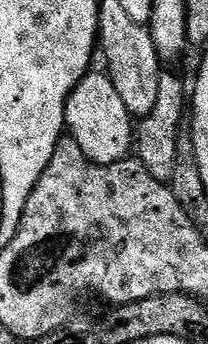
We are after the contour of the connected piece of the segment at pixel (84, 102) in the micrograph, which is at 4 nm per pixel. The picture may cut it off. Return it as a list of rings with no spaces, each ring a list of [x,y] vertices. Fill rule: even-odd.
[[[91,71],[70,92],[66,101],[65,132],[80,147],[82,154],[95,165],[127,160],[136,145],[136,125],[128,107],[124,107],[112,79],[105,72]]]

